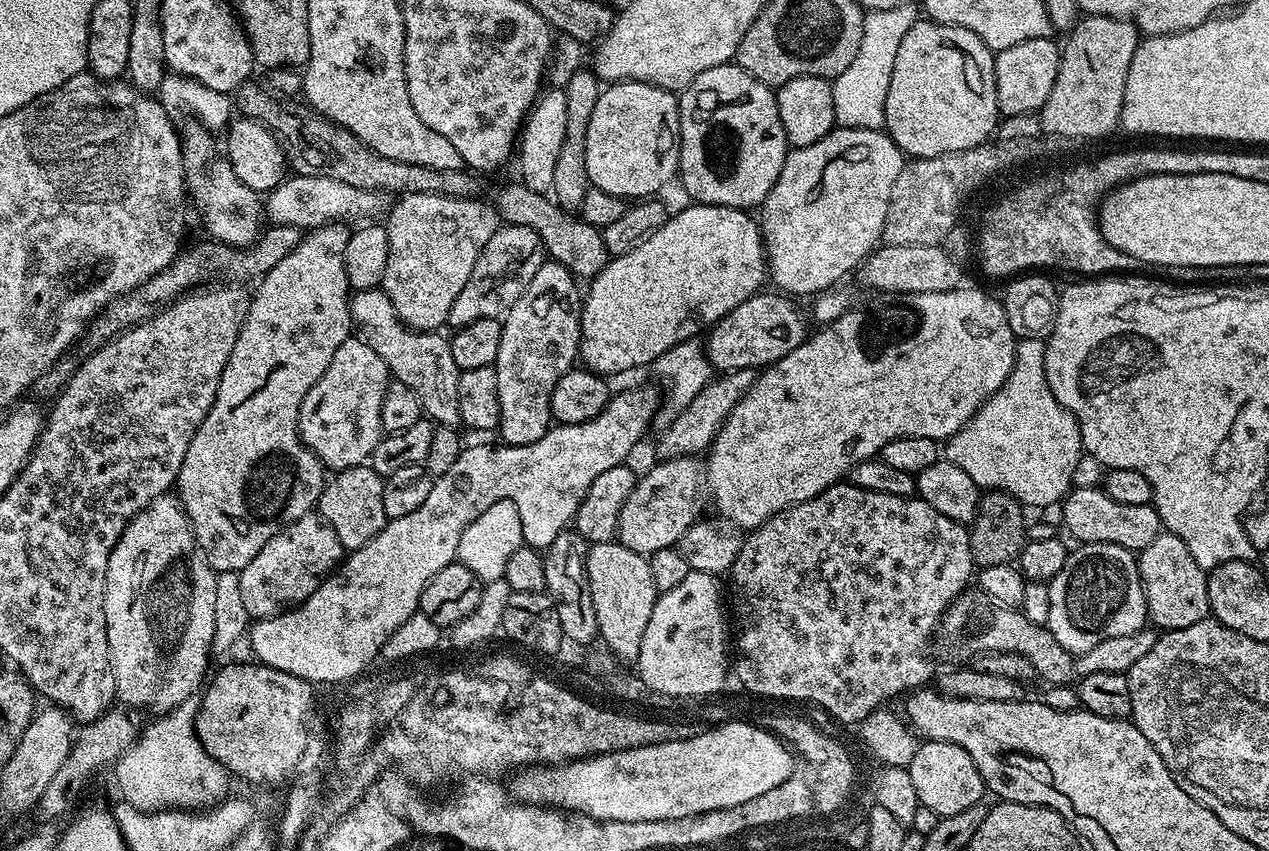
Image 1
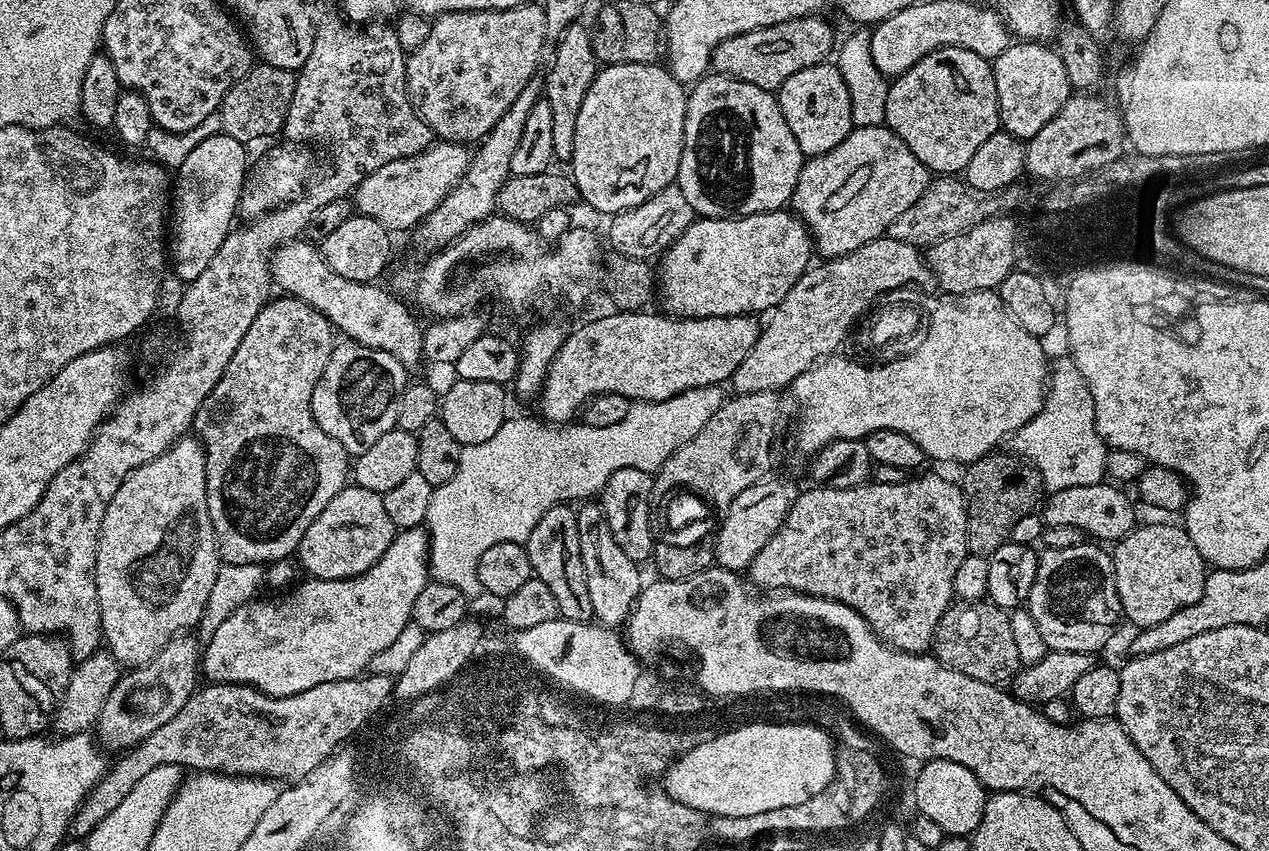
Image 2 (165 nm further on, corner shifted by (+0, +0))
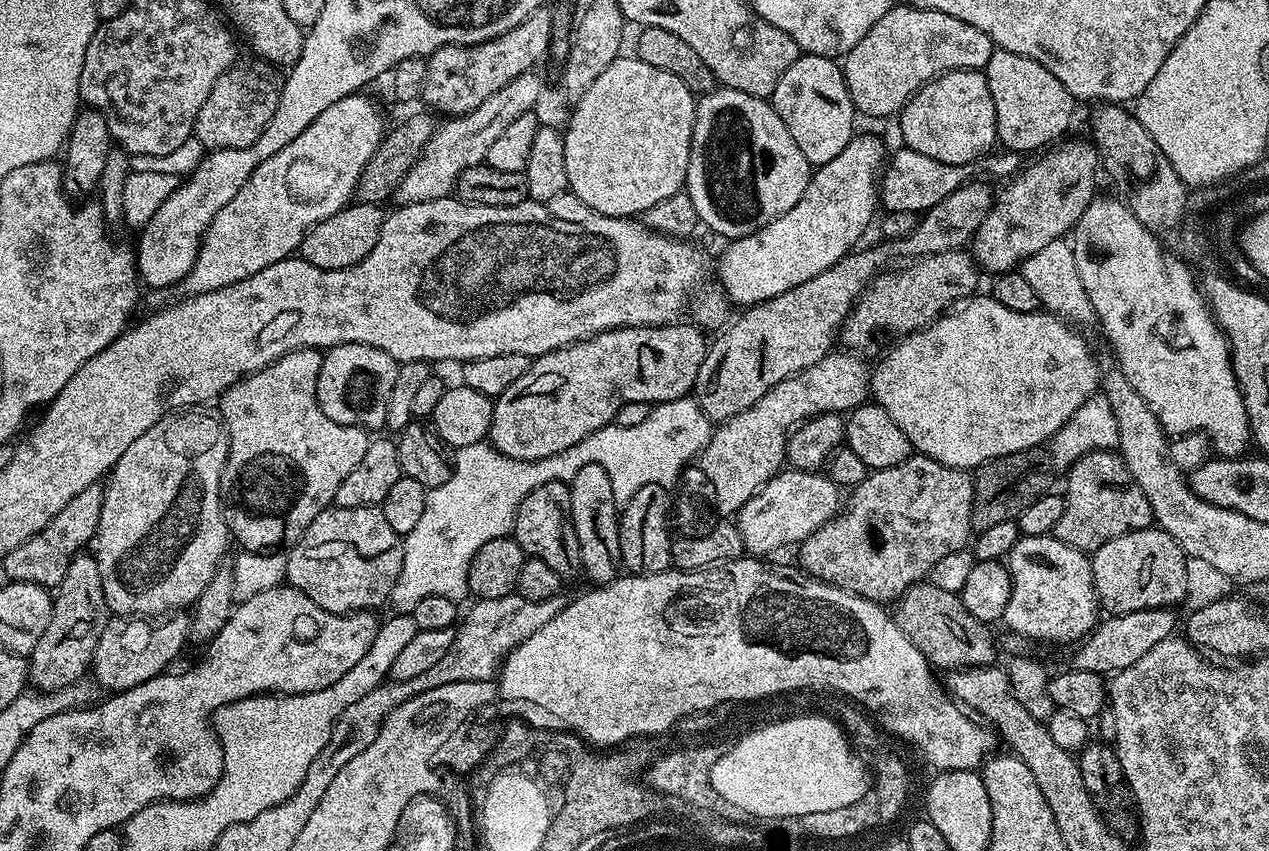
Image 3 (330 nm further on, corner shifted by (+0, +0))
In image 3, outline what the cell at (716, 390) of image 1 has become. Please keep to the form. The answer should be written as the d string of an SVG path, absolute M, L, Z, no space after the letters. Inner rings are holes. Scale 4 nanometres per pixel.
M967 251L921 256L909 264L912 265L901 272L881 271L868 285L840 330L838 340L845 349L860 350L856 348L862 347L879 328L886 327L891 320L900 324L901 333L919 332L932 321L940 319L959 300L967 300L977 295L976 283L979 282L981 273L977 269L976 261Z

